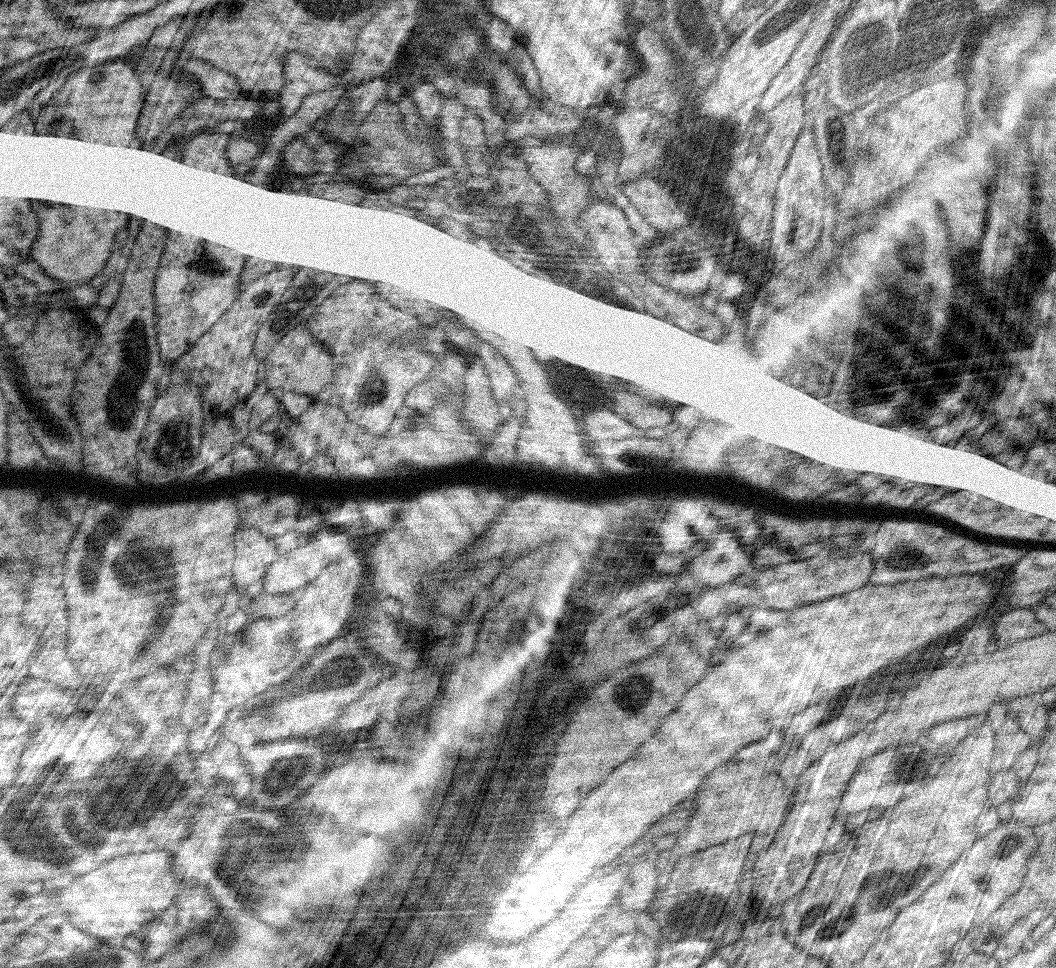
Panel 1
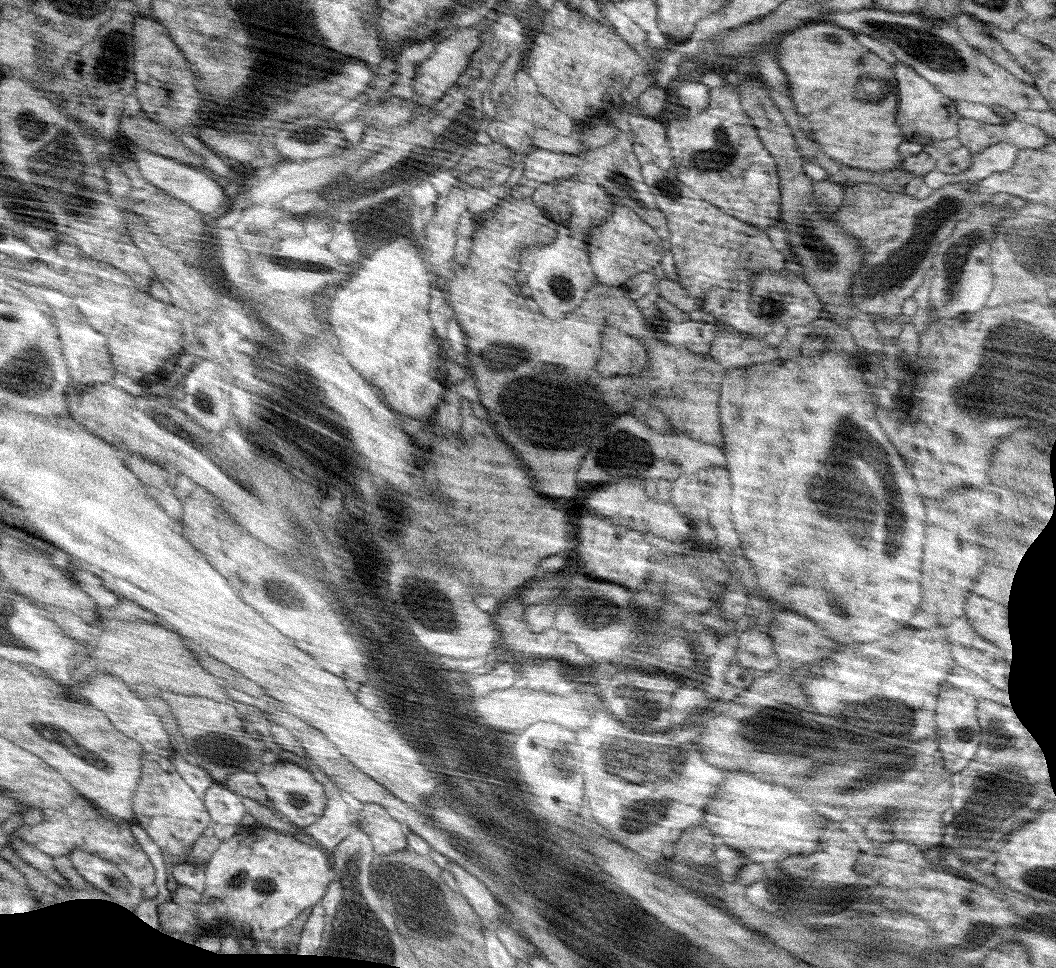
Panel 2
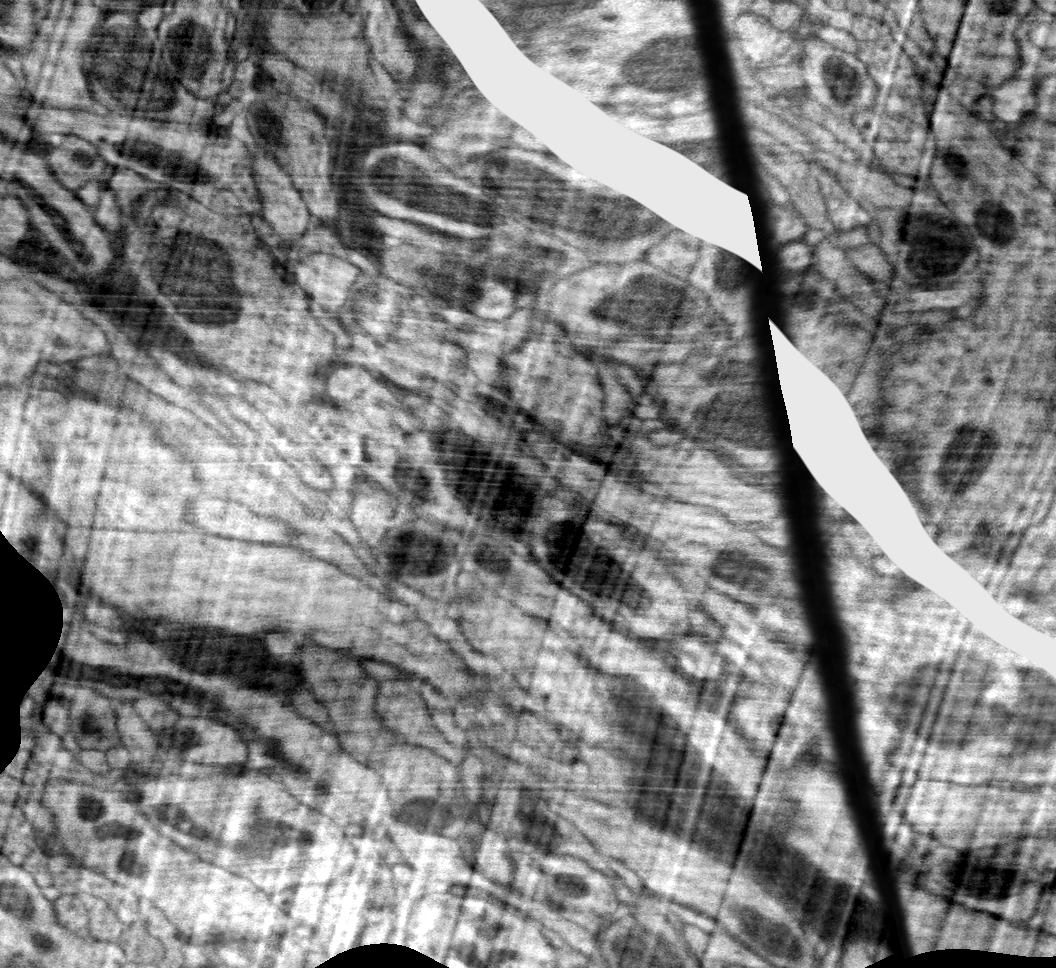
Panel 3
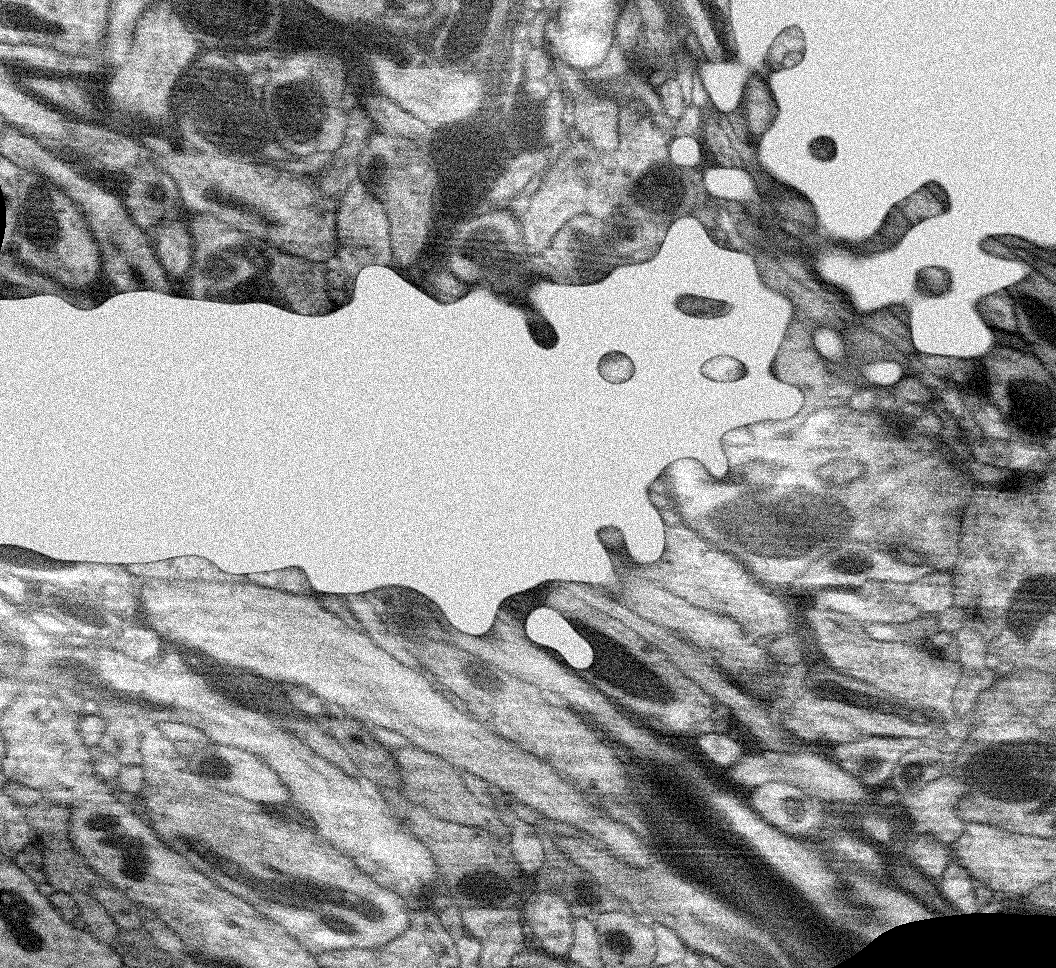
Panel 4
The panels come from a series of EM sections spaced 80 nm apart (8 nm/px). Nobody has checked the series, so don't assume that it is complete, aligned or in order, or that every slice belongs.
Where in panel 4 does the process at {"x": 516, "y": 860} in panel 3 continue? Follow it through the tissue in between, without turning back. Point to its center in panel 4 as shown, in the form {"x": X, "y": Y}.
{"x": 587, "y": 950}

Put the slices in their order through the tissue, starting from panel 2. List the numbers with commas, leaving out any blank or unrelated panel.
2, 1, 4, 3

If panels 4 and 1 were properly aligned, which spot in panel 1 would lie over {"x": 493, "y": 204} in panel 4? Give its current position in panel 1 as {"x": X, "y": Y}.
{"x": 664, "y": 220}

